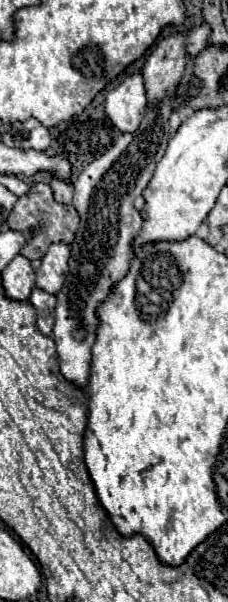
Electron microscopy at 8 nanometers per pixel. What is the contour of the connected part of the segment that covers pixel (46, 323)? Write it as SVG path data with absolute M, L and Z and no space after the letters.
M34 288L30 298L32 306L36 308L36 314L38 314L38 328L44 336L50 336L52 334L52 326L54 326L54 306L56 306L56 296L54 294L48 294L40 288Z

